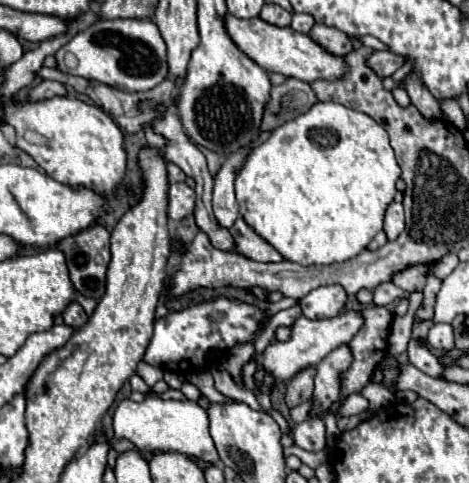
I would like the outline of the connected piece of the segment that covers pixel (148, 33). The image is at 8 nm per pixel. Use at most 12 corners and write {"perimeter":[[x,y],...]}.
{"perimeter":[[142,19],[98,21],[54,57],[63,73],[128,93],[168,75]]}

